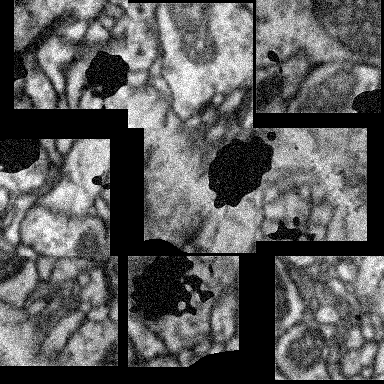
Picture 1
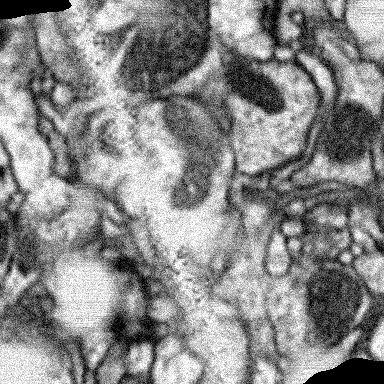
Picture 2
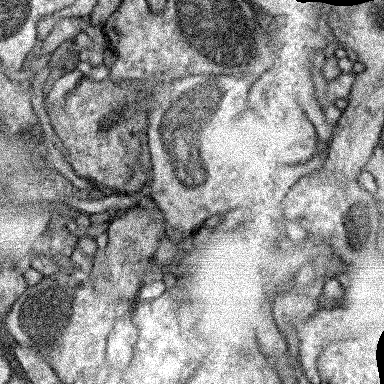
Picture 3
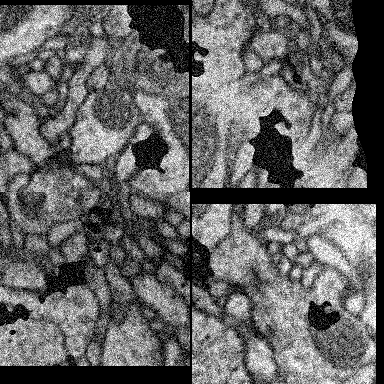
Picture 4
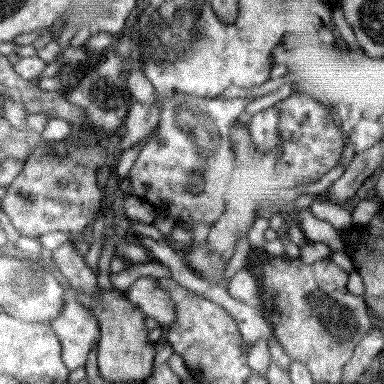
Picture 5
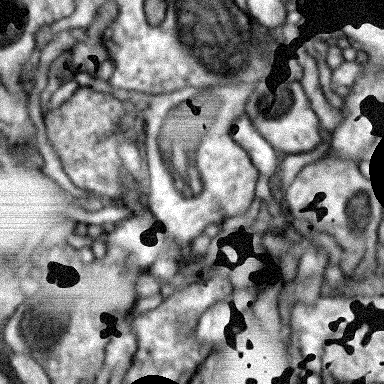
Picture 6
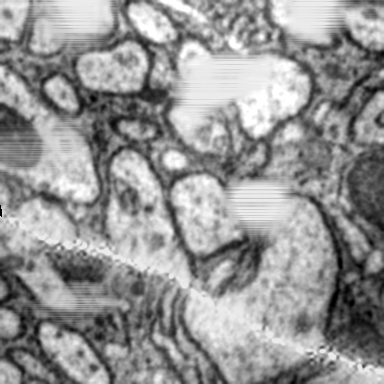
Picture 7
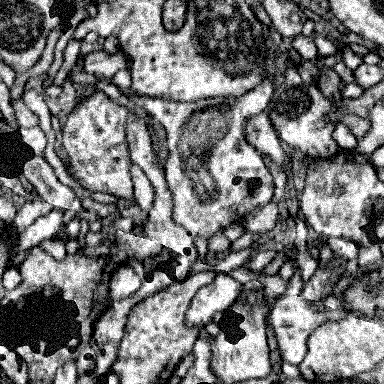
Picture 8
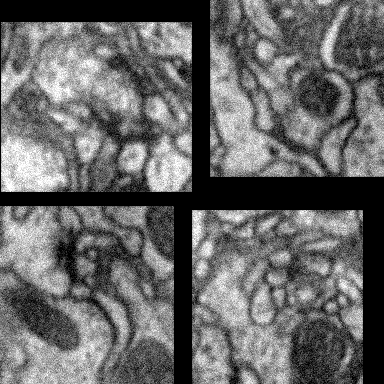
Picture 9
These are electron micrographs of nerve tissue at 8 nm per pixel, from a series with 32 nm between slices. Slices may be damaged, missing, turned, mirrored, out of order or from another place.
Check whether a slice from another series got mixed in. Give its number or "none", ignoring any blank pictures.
7

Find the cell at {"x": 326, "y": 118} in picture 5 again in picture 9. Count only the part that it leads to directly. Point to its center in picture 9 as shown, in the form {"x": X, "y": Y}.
{"x": 66, "y": 340}

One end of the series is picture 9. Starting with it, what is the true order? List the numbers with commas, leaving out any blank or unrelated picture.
9, 2, 1, 3, 6, 4, 8, 5

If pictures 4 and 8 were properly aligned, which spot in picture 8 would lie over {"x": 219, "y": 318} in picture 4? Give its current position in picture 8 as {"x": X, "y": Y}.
{"x": 147, "y": 293}

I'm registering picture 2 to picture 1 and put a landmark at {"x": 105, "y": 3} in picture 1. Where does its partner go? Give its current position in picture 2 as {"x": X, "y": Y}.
{"x": 46, "y": 283}

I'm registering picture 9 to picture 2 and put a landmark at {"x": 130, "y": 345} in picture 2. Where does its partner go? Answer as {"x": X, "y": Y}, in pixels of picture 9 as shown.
{"x": 124, "y": 143}

